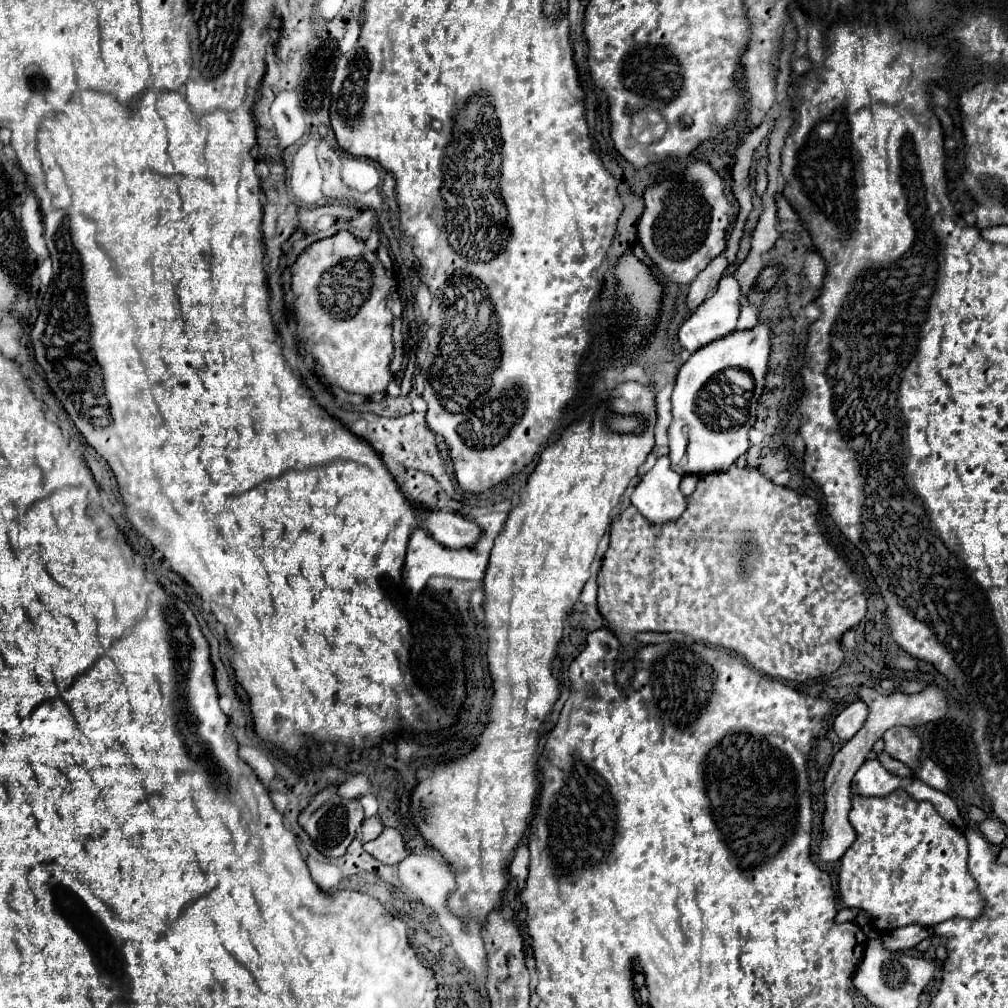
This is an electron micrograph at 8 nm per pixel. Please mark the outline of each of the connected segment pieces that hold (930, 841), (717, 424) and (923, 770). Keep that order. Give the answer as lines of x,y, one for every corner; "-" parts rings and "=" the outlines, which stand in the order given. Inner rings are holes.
896,791
888,797
854,797
852,799
852,811
850,811
850,823
856,831
856,841
852,843
852,847
842,855
840,859
840,895
842,895
842,901
844,905
848,907
854,907
854,909
864,909
870,913
874,925
878,931
886,933
886,931
892,931
892,929
898,929
898,927
906,927
906,925
922,925
922,927
934,927
942,921
948,921
948,919
978,919
982,917
984,913
984,901
982,901
982,895
978,891
978,885
974,881
974,877
970,875
970,871
966,869
966,861
968,861
968,843
966,843
966,837
954,827
950,825
936,809
930,801
920,801
916,803
914,799
910,799
904,791
=
760,321
752,329
734,331
702,349
694,351
690,359
680,367
674,393
672,393
672,425
668,429
670,437
670,461
672,469
680,475
706,475
716,471
726,471
740,455
748,451
748,431
756,421
756,409
760,395
764,391
764,377
770,357
770,323
=
924,759
920,769
916,771
916,777
922,779
926,785
930,785
930,787
942,791
942,793
948,793
948,777
934,761

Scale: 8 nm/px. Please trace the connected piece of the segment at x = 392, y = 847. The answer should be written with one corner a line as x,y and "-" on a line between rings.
384,827
380,837
376,837
370,843
364,843
364,851
370,853
372,857
376,857
384,865
396,865
404,857
408,857
400,831
392,829
392,827

